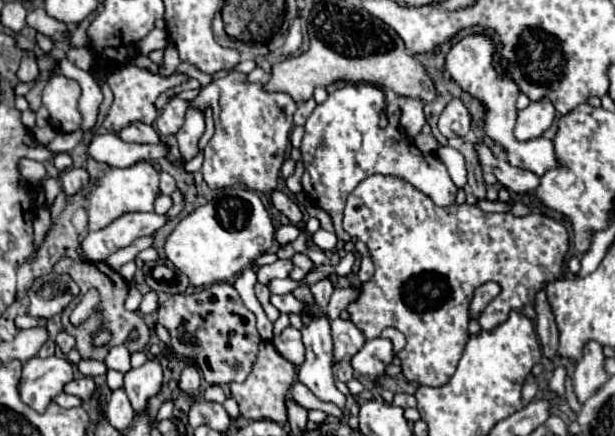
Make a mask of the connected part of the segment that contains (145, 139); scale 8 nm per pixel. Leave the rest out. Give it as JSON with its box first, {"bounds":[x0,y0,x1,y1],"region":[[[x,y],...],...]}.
{"bounds":[120,122,160,144],"region":[[[134,122],[128,128],[120,132],[120,138],[126,142],[138,142],[138,144],[160,144],[160,134],[146,124]]]}

